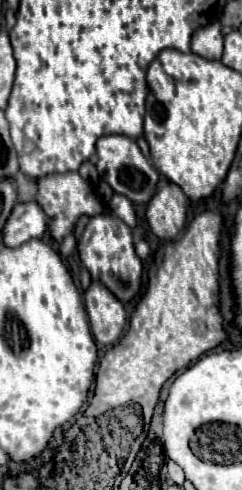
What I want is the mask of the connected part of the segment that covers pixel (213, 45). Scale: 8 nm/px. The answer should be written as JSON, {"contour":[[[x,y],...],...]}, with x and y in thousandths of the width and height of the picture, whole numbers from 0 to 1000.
{"contour":[[[864,47],[806,63],[789,80],[789,104],[847,120],[913,120],[921,112],[921,67],[905,47]]]}

